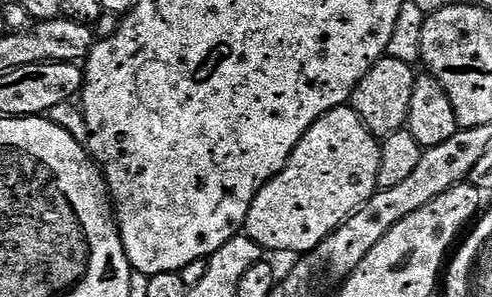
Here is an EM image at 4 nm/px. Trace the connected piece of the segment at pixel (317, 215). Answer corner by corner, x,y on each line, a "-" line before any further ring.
344,105
333,109
329,113
325,113
307,130
305,137
301,137
297,149
293,149
293,153
289,157
289,161
281,169
281,173
277,173
272,177
257,193
257,197
253,201
253,205
247,214
245,233
253,241
257,241
257,245
267,253
271,253
271,251
299,251
295,253
310,253
314,251
316,247
321,245
321,241
325,241
325,237
332,235
346,219
350,219
356,211
360,211
360,209
371,200
371,196
375,194
379,186
380,146
380,140
371,134
371,130
365,126
359,114
355,112
350,105

